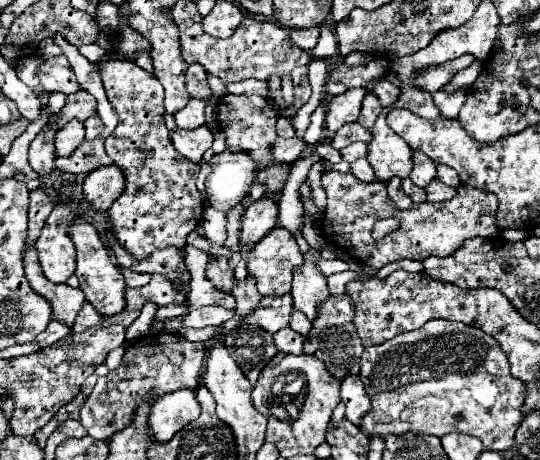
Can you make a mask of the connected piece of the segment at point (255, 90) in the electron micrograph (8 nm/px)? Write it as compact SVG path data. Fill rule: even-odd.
M244 79L238 83L228 83L226 85L226 93L232 95L268 95L268 81L260 81L260 79Z

